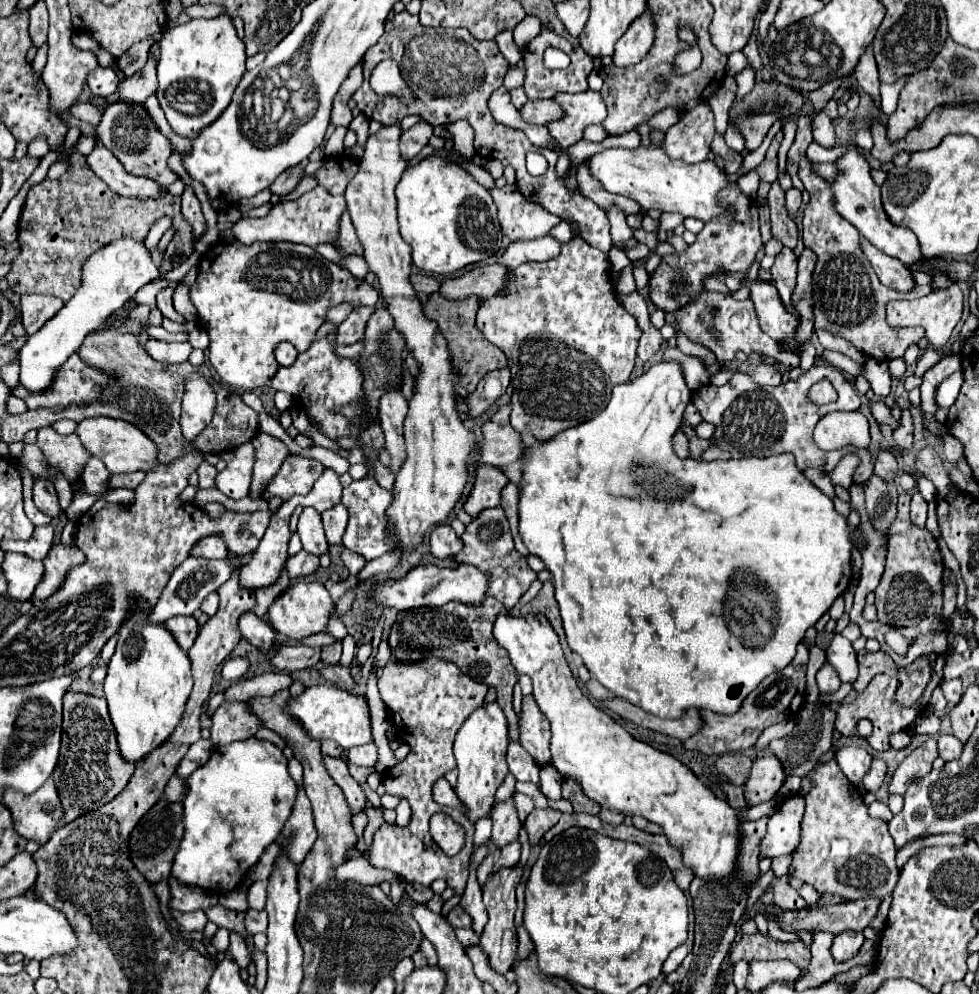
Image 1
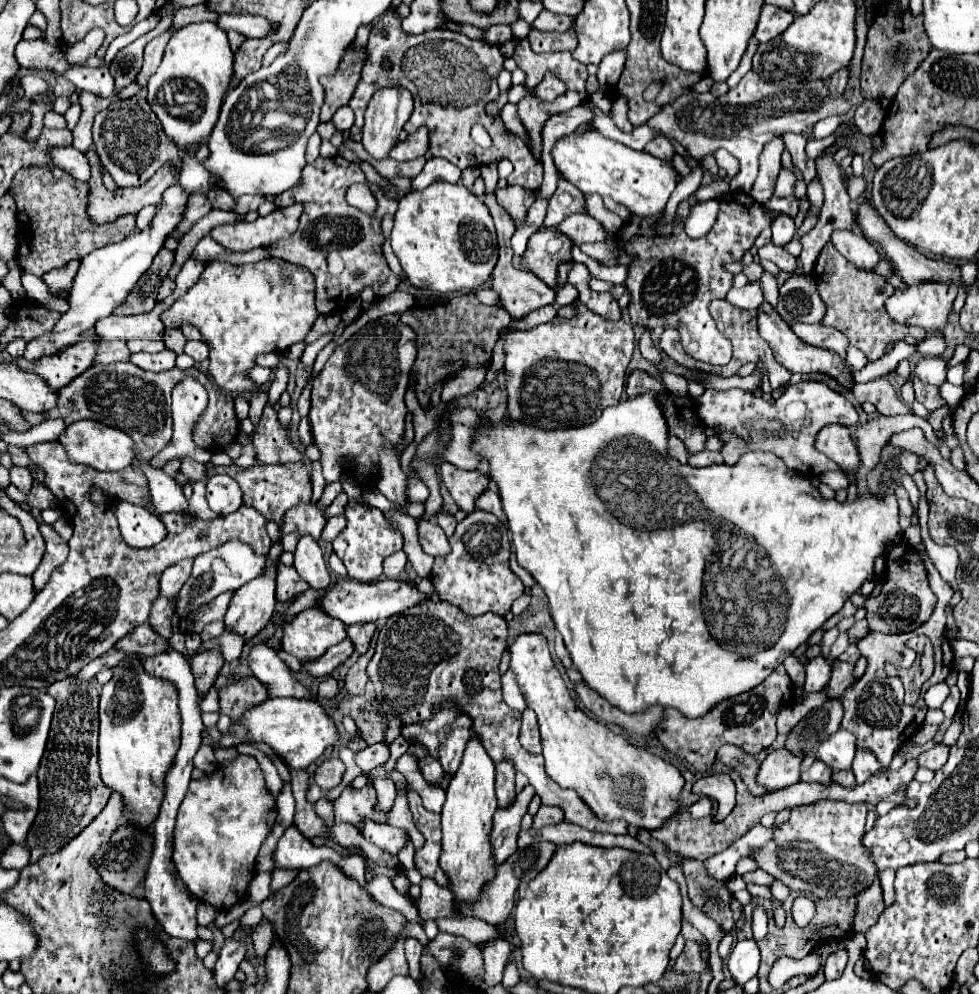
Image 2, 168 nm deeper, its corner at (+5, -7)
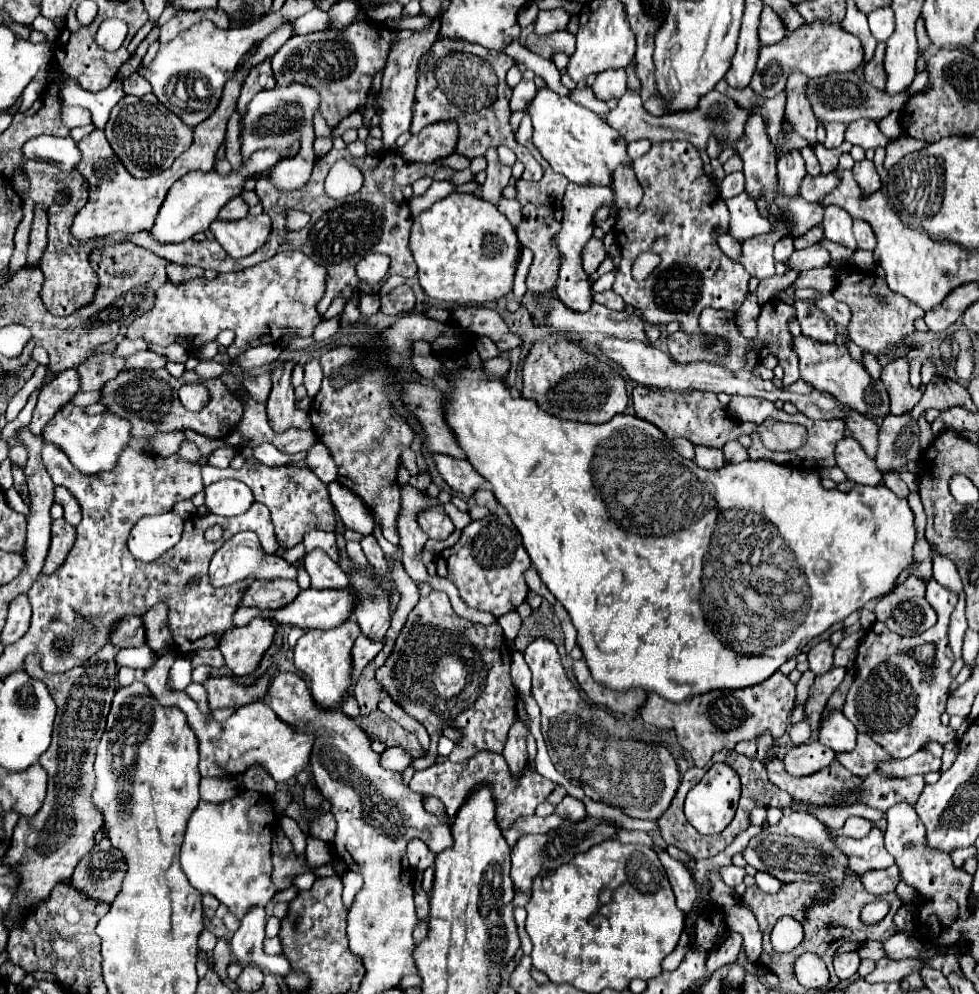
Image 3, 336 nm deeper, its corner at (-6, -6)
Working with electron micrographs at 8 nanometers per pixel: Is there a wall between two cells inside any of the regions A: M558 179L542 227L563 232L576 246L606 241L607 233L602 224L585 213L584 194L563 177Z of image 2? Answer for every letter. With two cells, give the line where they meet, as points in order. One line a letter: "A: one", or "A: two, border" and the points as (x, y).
A: two, border (585, 214), (579, 212), (571, 213), (554, 228)

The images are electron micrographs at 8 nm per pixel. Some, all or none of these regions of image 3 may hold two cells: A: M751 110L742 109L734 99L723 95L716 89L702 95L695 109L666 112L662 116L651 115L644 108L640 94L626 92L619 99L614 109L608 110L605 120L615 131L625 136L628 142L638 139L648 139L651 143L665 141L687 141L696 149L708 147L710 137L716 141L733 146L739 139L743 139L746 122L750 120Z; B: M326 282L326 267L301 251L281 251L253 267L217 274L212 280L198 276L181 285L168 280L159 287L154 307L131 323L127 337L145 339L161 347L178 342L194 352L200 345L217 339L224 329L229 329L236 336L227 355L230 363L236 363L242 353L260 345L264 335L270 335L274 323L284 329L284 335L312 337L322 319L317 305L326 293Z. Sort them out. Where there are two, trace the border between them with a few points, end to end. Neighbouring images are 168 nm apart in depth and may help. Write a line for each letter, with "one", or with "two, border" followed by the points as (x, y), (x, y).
A: one
B: one

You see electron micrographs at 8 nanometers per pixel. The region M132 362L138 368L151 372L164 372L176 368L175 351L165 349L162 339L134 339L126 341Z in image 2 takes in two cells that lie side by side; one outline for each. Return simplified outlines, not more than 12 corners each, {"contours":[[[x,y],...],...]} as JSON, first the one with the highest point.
{"contours":[[[162,339],[126,341],[131,353],[156,353],[165,350]],[[168,349],[132,353],[128,362],[151,372],[176,368],[177,355]]]}

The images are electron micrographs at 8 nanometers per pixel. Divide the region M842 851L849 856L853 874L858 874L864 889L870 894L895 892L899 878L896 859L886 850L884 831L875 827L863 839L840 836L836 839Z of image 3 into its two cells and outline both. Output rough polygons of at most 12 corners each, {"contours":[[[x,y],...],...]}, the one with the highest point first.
{"contours":[[[884,831],[836,839],[853,874],[895,866]],[[897,866],[867,871],[859,879],[873,895],[895,892]]]}

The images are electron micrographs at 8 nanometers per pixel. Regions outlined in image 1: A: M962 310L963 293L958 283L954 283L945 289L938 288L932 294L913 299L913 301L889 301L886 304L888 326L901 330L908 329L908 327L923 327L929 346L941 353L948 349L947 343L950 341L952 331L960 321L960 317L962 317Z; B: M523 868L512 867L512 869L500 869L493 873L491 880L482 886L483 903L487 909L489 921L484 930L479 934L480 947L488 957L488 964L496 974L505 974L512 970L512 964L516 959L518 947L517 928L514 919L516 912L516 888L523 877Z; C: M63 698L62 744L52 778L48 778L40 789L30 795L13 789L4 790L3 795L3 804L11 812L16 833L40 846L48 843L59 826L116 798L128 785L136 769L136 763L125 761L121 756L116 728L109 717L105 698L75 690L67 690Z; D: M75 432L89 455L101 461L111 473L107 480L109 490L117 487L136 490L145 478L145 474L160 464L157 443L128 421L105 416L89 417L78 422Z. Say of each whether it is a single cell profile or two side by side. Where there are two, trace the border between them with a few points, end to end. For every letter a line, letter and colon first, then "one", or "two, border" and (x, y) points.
A: one
B: one
C: two, border (51, 778), (55, 784), (64, 812), (59, 822), (60, 825)
D: two, border (111, 474), (136, 470), (141, 470), (144, 474)

